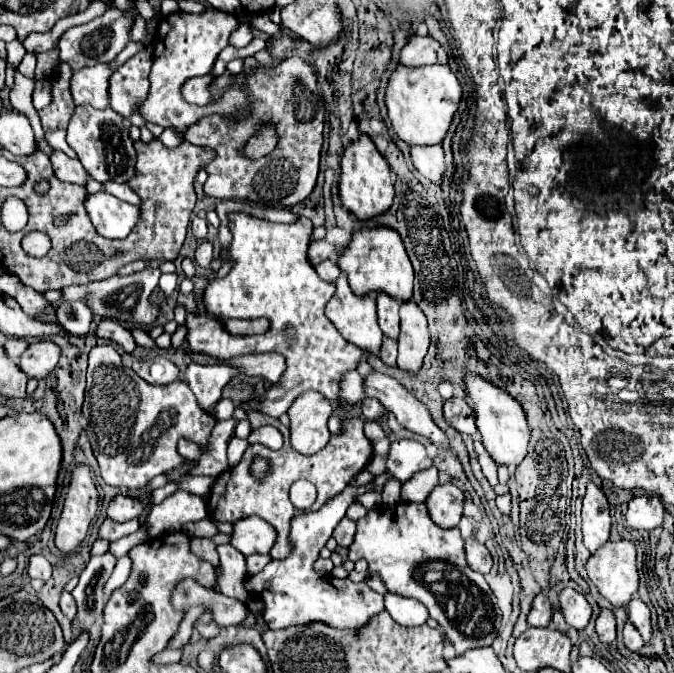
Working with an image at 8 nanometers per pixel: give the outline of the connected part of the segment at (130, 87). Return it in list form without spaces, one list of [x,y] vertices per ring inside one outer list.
[[[142,49],[122,67],[118,67],[110,77],[110,107],[124,119],[134,115],[138,103],[146,99],[146,93],[150,89],[150,65],[152,55]]]

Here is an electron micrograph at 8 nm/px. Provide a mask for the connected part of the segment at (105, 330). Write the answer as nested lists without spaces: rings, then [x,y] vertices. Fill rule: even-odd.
[[[104,319],[100,325],[98,325],[98,337],[104,337],[104,339],[110,339],[114,343],[118,343],[126,353],[134,353],[136,349],[136,341],[132,337],[132,333],[122,327],[118,321],[112,321],[112,319]]]

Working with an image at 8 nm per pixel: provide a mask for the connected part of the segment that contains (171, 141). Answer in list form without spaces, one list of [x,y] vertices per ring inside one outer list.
[[[166,128],[158,139],[160,139],[166,147],[174,148],[181,144],[183,135],[176,132],[173,128]]]

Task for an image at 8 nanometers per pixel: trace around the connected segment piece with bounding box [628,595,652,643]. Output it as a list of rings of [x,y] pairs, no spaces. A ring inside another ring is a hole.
[[[634,595],[634,599],[628,603],[628,613],[630,613],[630,621],[634,623],[634,627],[640,631],[640,635],[644,637],[644,643],[650,643],[652,637],[652,623],[650,623],[650,609],[640,601],[638,595]]]

